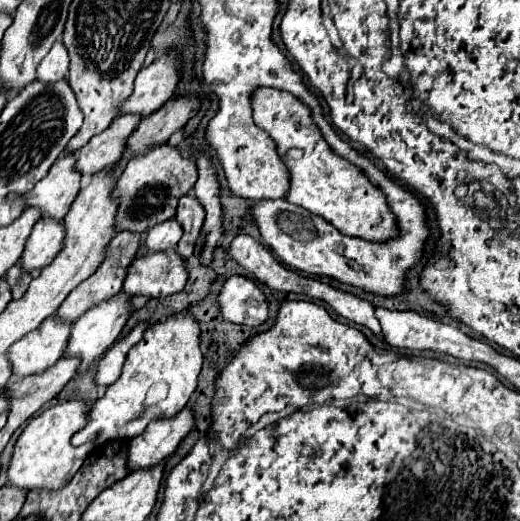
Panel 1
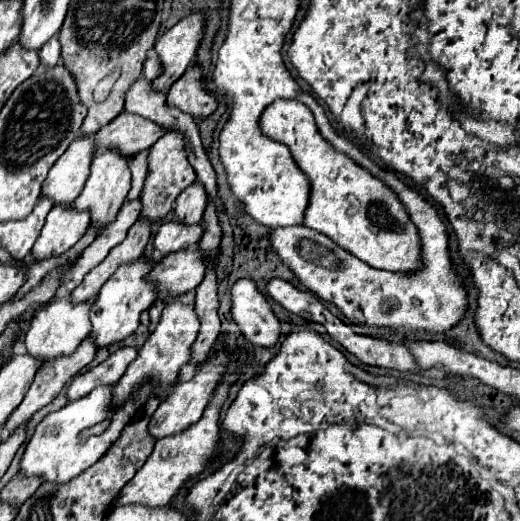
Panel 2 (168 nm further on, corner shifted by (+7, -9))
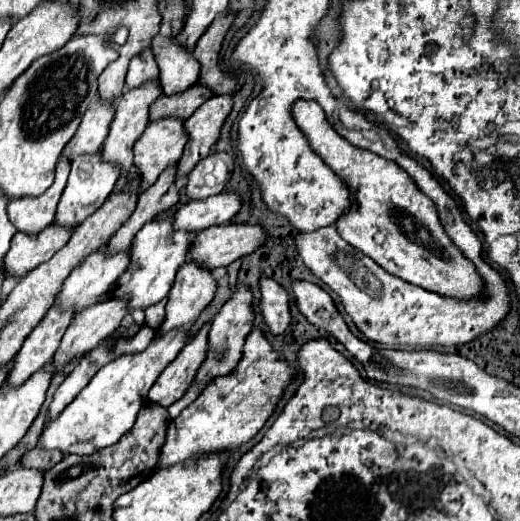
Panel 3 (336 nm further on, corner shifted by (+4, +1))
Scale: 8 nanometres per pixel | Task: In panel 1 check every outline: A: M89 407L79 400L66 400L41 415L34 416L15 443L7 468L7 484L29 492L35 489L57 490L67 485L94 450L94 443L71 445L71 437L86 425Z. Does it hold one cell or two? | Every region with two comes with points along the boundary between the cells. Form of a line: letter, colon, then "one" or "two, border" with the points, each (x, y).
A: one

